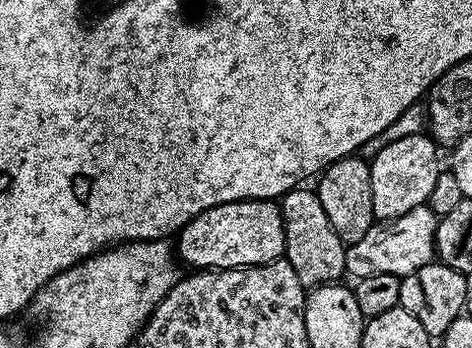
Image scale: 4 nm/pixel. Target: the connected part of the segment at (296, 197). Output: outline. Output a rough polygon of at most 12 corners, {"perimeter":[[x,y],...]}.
{"perimeter":[[315,190],[279,200],[290,261],[306,289],[345,278],[346,244]]}

